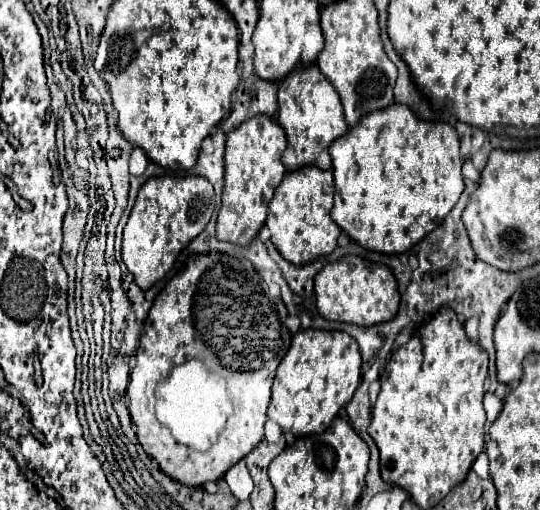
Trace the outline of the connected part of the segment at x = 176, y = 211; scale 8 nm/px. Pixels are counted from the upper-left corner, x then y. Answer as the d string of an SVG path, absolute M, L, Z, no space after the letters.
M169 175L151 177L139 189L137 201L135 201L133 211L129 215L129 221L123 229L121 251L123 251L123 261L125 261L127 269L133 273L135 283L143 291L165 277L165 273L173 267L177 255L207 227L213 211L215 211L215 191L213 191L211 183L207 183L207 179L197 177L197 175L191 175L191 177L169 177Z

